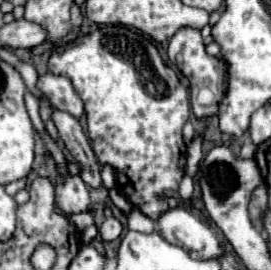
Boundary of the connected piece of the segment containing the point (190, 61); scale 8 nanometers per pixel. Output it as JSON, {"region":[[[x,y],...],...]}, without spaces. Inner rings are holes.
{"region":[[[183,27],[179,29],[171,39],[169,39],[169,61],[175,63],[181,73],[191,81],[191,107],[197,119],[205,119],[205,117],[213,117],[217,115],[219,109],[219,101],[223,99],[225,91],[227,91],[227,69],[223,59],[219,57],[211,57],[205,53],[205,45],[203,45],[203,37],[199,33],[199,29],[191,29],[191,27]],[[201,89],[209,89],[213,93],[213,101],[211,103],[199,103],[199,91]]]}

